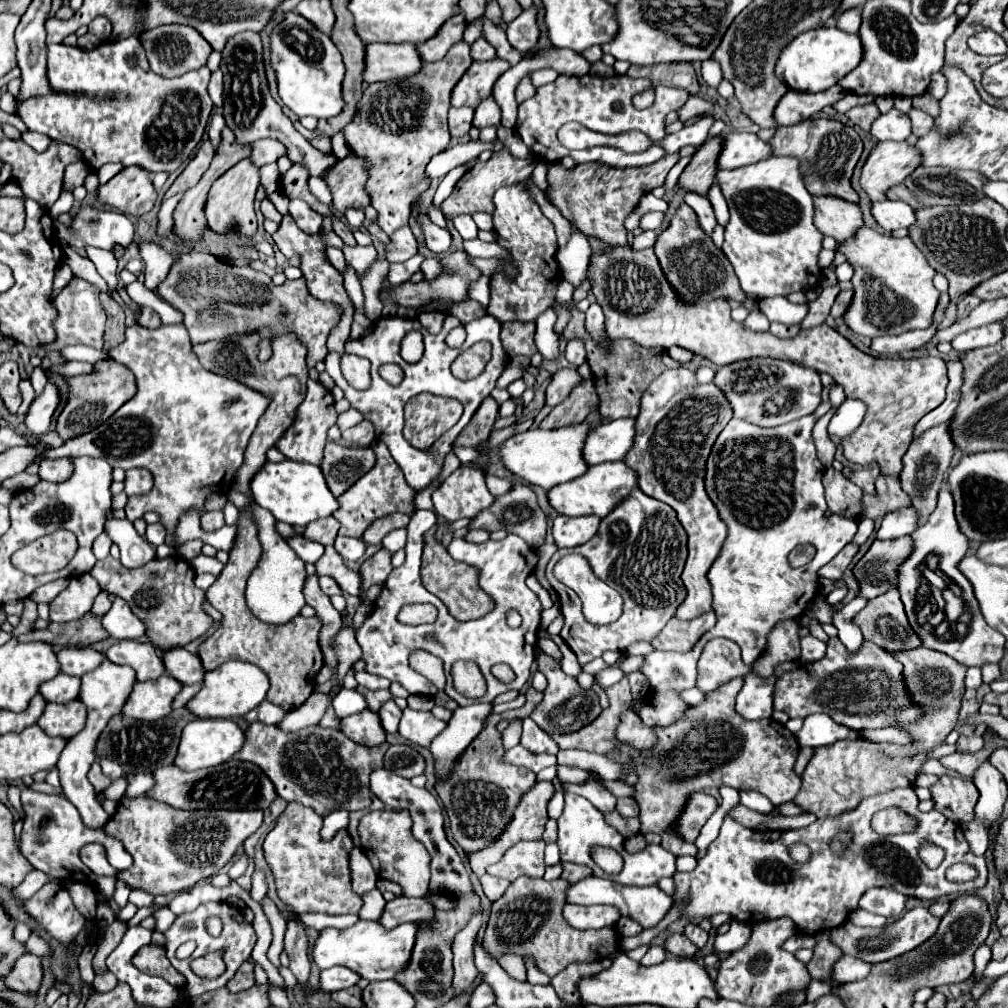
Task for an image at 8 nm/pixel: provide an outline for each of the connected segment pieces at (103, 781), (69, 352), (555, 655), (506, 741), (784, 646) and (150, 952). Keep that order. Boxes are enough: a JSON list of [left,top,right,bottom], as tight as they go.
[[87,762,111,792],[59,344,111,362],[538,638,562,665],[503,720,521,750],[753,620,799,674],[133,944,187,988]]

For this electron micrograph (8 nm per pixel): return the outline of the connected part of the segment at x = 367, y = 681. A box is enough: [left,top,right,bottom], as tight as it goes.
[355,672,389,690]

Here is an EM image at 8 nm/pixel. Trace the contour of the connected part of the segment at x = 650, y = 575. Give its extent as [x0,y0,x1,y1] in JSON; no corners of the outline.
[547,488,687,666]

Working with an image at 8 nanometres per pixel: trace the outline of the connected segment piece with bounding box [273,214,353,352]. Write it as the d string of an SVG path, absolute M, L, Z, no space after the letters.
M289 214L283 216L283 220L281 220L281 224L279 224L279 230L273 234L273 240L275 240L275 244L279 246L279 250L281 250L287 258L291 258L291 256L295 256L295 254L301 256L303 278L307 280L307 288L309 288L309 292L311 292L313 298L317 298L317 300L321 300L321 302L335 302L335 304L343 310L339 324L331 330L329 339L327 340L327 348L330 352L343 352L343 344L345 344L345 340L349 338L349 330L351 330L351 322L353 322L353 304L351 304L347 292L343 290L343 278L341 278L339 272L329 264L329 260L325 258L325 248L327 248L327 246L337 246L337 248L341 248L341 246L343 246L343 240L341 240L335 232L309 236L309 234L305 234L303 230L299 230L299 226L295 224L295 220L293 220Z

